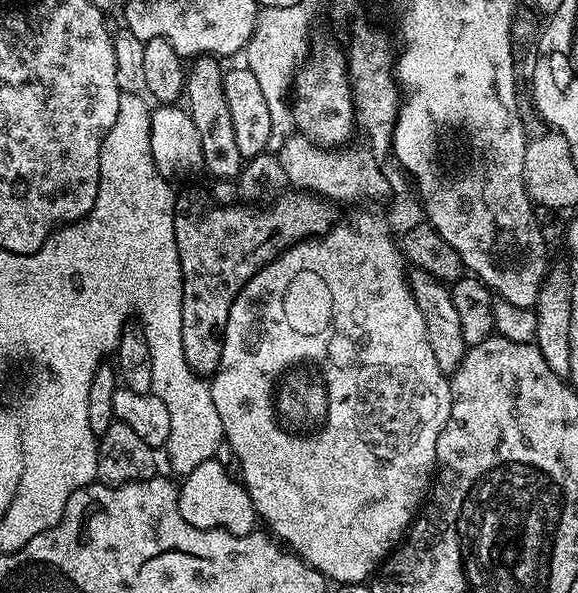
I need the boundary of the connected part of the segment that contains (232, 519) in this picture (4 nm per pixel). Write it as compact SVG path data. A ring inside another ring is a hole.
M214 458L207 462L199 462L191 474L180 481L177 489L177 509L191 526L196 528L221 528L236 536L248 536L258 527L259 517L245 485L236 475L233 476Z

